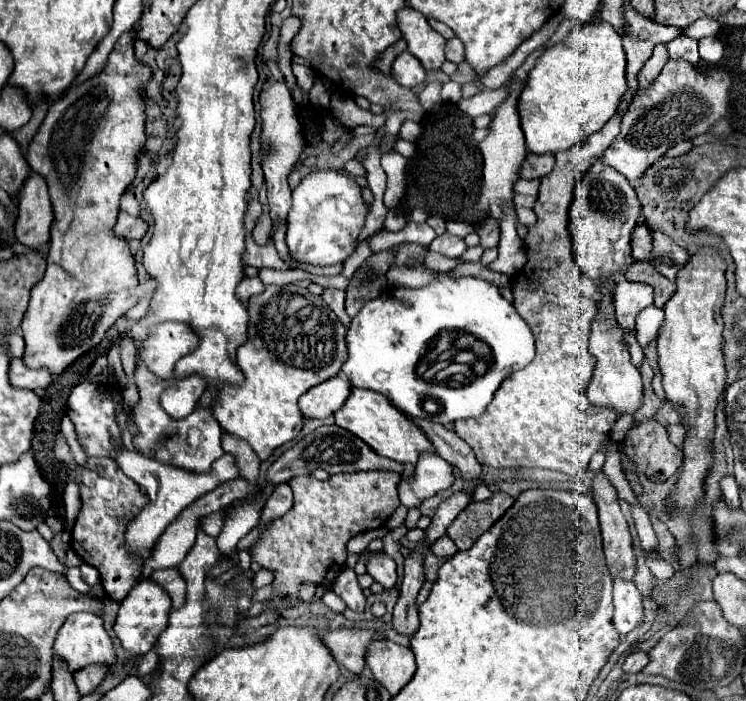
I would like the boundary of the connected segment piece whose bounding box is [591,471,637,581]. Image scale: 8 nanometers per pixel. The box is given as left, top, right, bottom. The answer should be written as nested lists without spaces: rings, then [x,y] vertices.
[[[599,471],[593,487],[591,487],[593,499],[599,507],[599,523],[601,523],[601,535],[603,535],[603,551],[605,551],[605,561],[609,567],[609,575],[613,579],[621,579],[621,581],[633,581],[635,569],[637,569],[637,561],[635,561],[635,551],[633,551],[633,539],[627,527],[627,521],[621,513],[619,507],[619,499],[617,499],[617,491],[613,489],[613,485],[607,481],[607,477]]]

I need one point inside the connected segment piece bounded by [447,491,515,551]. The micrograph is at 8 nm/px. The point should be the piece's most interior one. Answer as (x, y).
(476, 518)

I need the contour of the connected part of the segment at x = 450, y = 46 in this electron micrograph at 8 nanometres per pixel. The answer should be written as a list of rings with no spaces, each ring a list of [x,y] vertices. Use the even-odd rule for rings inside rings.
[[[455,37],[451,41],[447,41],[447,47],[445,47],[445,57],[453,63],[461,63],[465,59],[465,49],[463,49],[463,43]]]

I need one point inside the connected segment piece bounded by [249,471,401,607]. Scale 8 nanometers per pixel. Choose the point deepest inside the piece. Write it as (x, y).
(307, 545)

